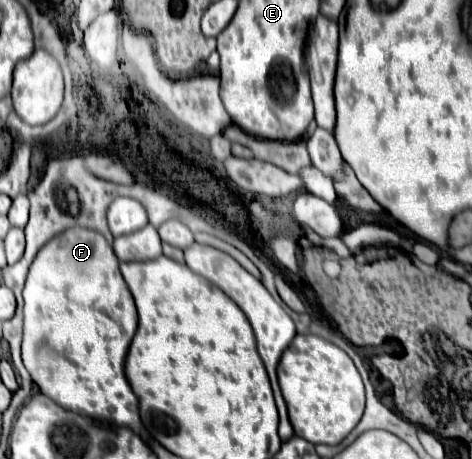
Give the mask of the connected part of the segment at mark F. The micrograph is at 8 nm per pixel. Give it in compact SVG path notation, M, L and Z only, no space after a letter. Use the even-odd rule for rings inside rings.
M74 227L74 229L66 229L64 233L56 235L54 239L50 239L36 255L36 259L32 261L30 265L30 271L28 271L28 279L26 279L26 287L24 287L24 341L22 341L22 361L24 361L24 367L28 369L32 381L38 385L40 393L44 393L46 397L50 397L54 403L58 403L60 407L64 407L66 411L74 411L78 415L84 415L84 417L92 417L96 421L108 421L108 423L114 423L120 427L130 427L134 433L138 433L146 443L152 439L148 435L148 431L144 429L142 421L140 421L140 409L138 409L138 397L134 395L126 375L124 375L124 359L126 359L126 353L128 353L128 347L130 347L130 341L136 333L136 325L138 325L138 315L136 315L136 307L134 307L134 299L132 299L132 293L128 291L122 275L120 275L120 269L118 269L118 259L112 251L112 247L106 243L106 239L92 231L92 229L82 229L82 227Z

